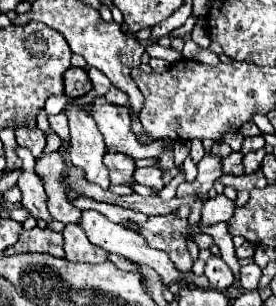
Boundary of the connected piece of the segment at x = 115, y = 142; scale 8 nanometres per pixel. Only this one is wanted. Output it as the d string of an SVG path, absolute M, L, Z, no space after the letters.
M96 98L90 114L96 120L98 130L104 136L106 148L110 152L122 152L134 160L142 160L142 158L150 158L150 156L158 158L164 152L166 143L173 149L175 142L168 138L142 144L130 128L128 106L114 106L106 98Z

